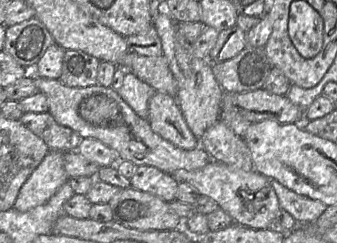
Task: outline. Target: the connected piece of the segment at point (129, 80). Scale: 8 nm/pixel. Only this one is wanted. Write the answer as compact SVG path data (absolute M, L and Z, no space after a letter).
M126 71L123 84L117 92L140 117L147 120L149 101L157 90Z

